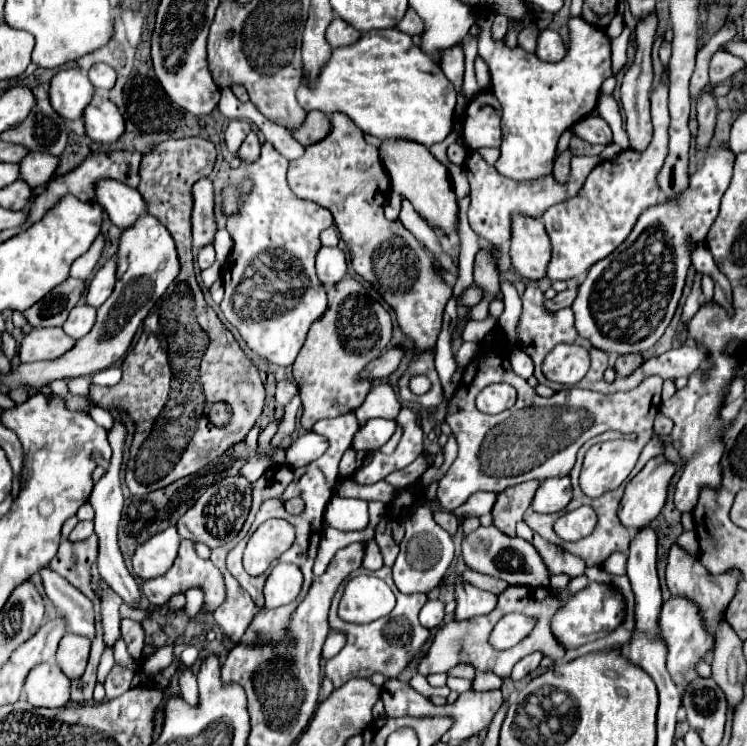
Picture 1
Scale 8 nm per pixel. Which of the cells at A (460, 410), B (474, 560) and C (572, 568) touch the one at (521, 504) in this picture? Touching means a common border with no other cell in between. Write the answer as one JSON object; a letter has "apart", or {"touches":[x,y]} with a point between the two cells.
{"A":{"touches":[519,484]},"B":{"touches":[502,531]},"C":{"touches":[515,526]}}

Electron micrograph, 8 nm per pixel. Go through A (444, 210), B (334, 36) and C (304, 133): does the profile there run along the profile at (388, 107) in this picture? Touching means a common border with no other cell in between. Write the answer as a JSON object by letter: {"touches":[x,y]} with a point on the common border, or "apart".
{"A":{"touches":[407,140]},"B":{"touches":[348,44]},"C":{"touches":[320,111]}}

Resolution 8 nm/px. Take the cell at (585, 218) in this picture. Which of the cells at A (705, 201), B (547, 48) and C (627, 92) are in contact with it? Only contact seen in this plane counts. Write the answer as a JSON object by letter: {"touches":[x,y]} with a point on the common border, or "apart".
{"A":{"touches":[623,240]},"B":"apart","C":{"touches":[651,125]}}

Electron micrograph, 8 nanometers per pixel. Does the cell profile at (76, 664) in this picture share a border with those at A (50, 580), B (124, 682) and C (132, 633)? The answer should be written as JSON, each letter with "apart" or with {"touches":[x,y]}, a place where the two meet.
{"A":{"touches":[79,634]},"B":"apart","C":"apart"}

